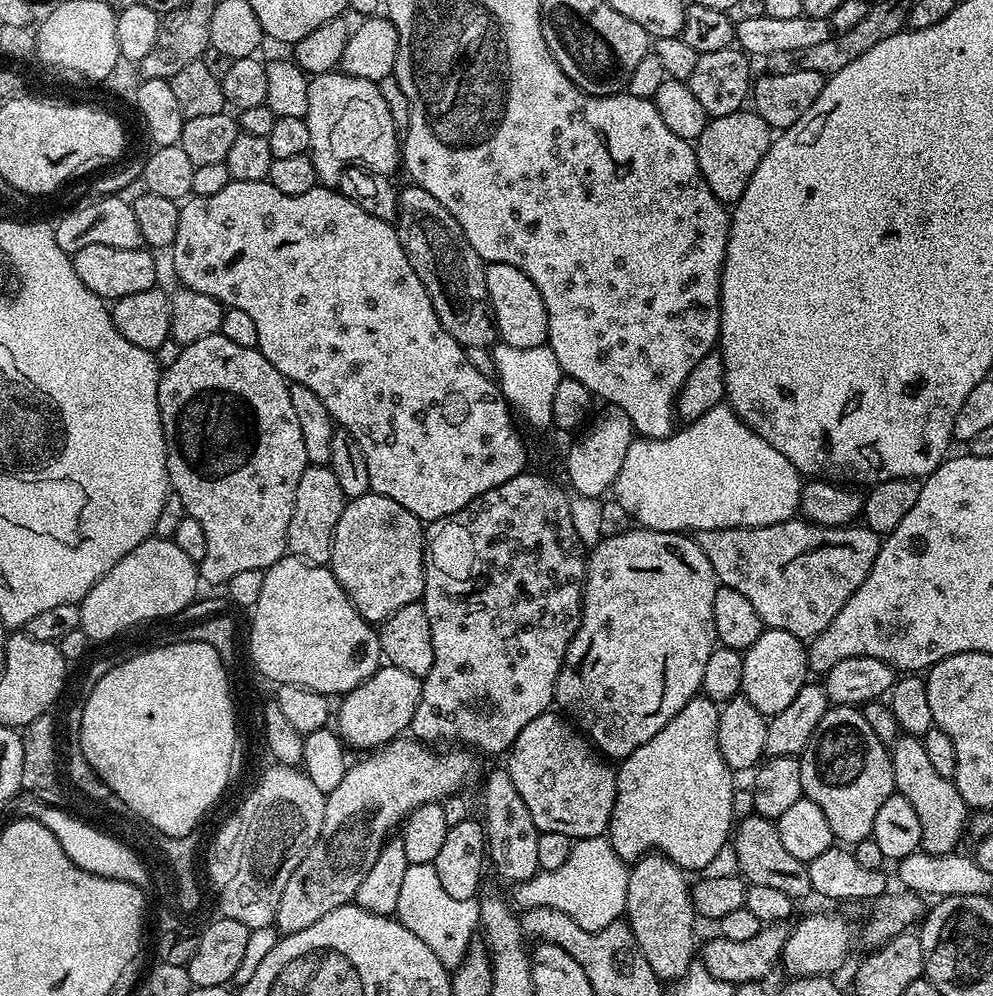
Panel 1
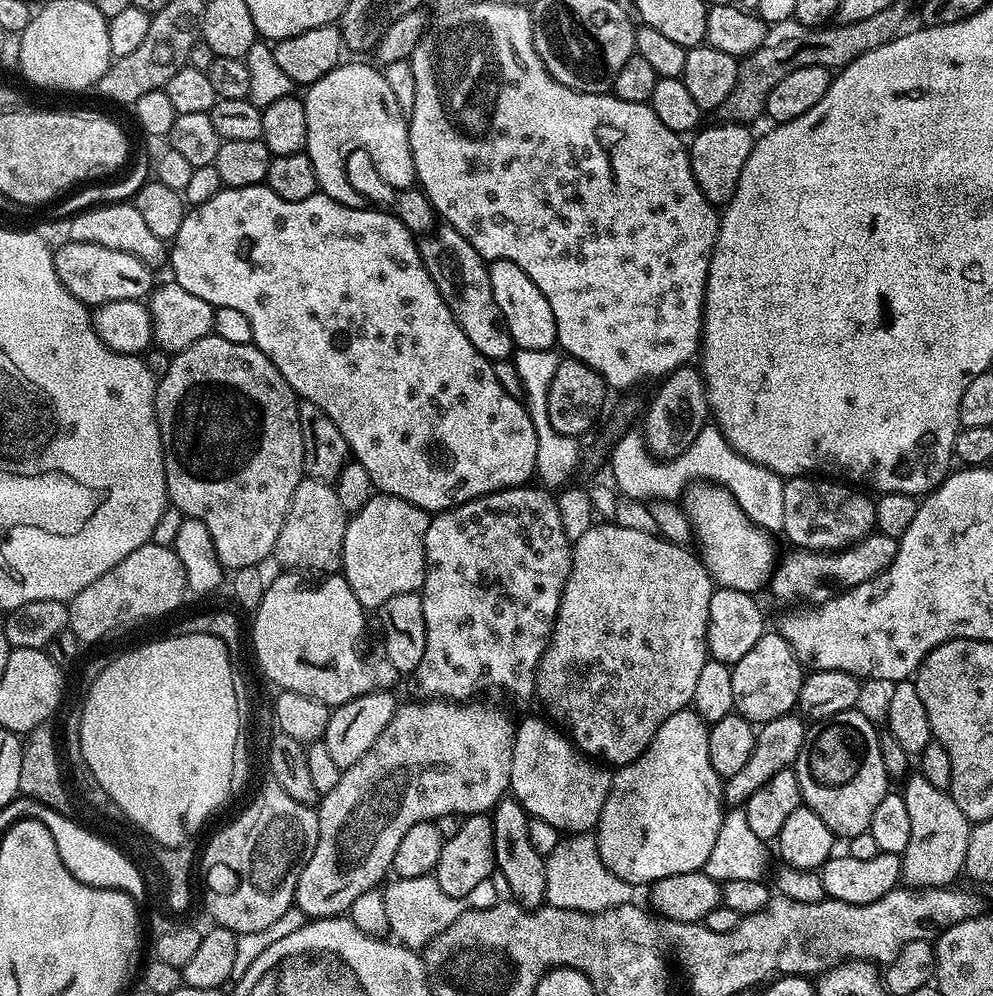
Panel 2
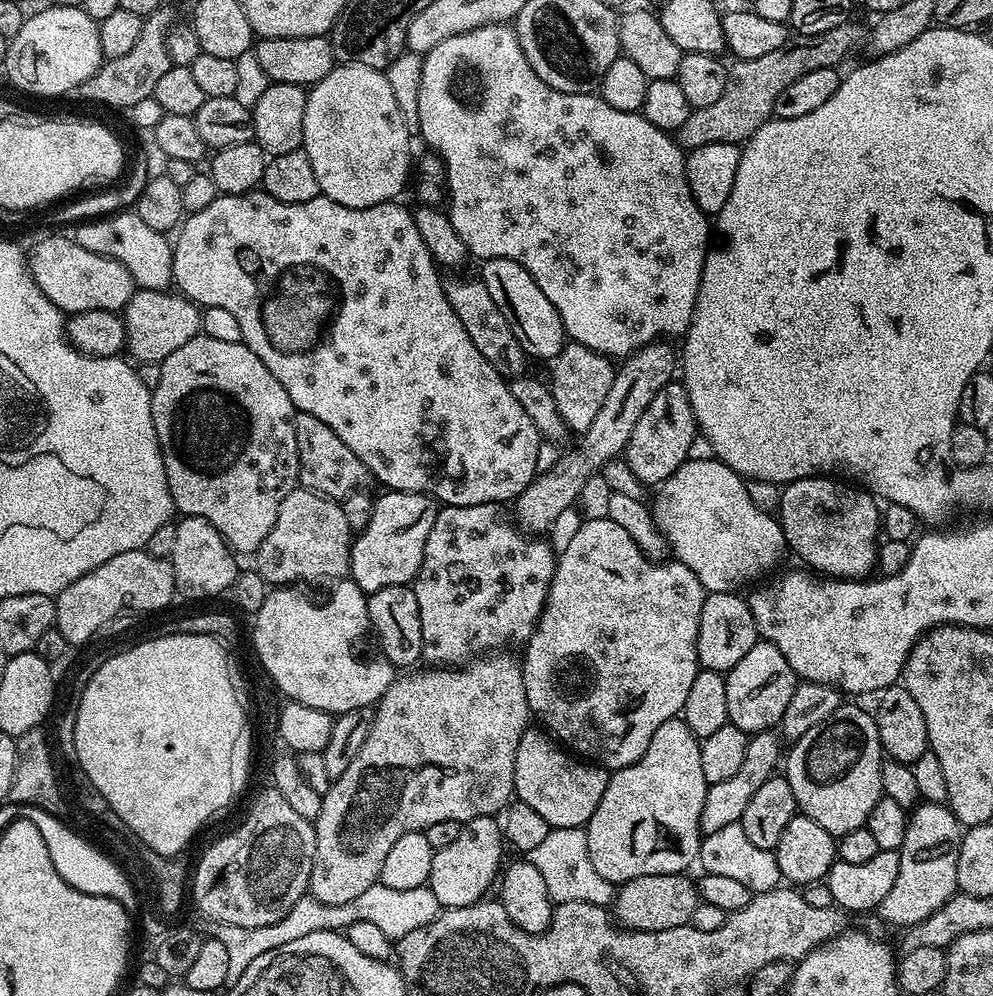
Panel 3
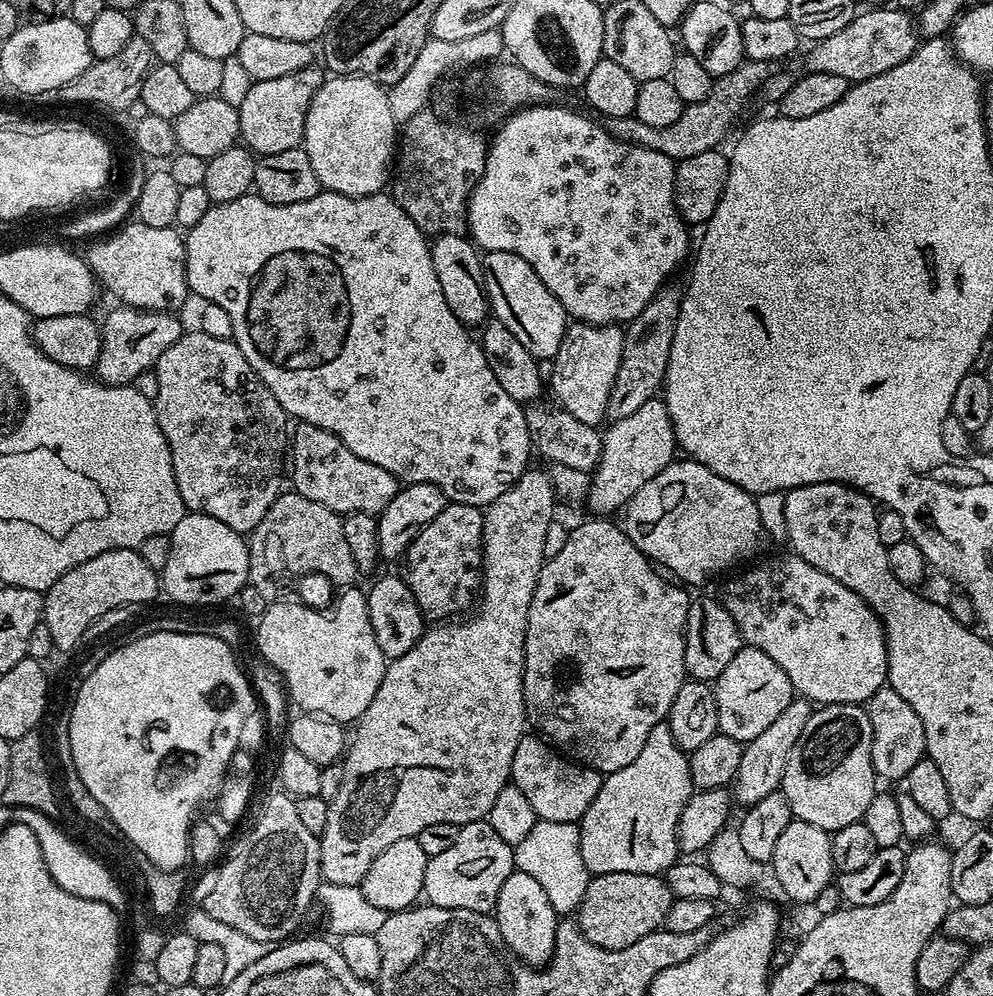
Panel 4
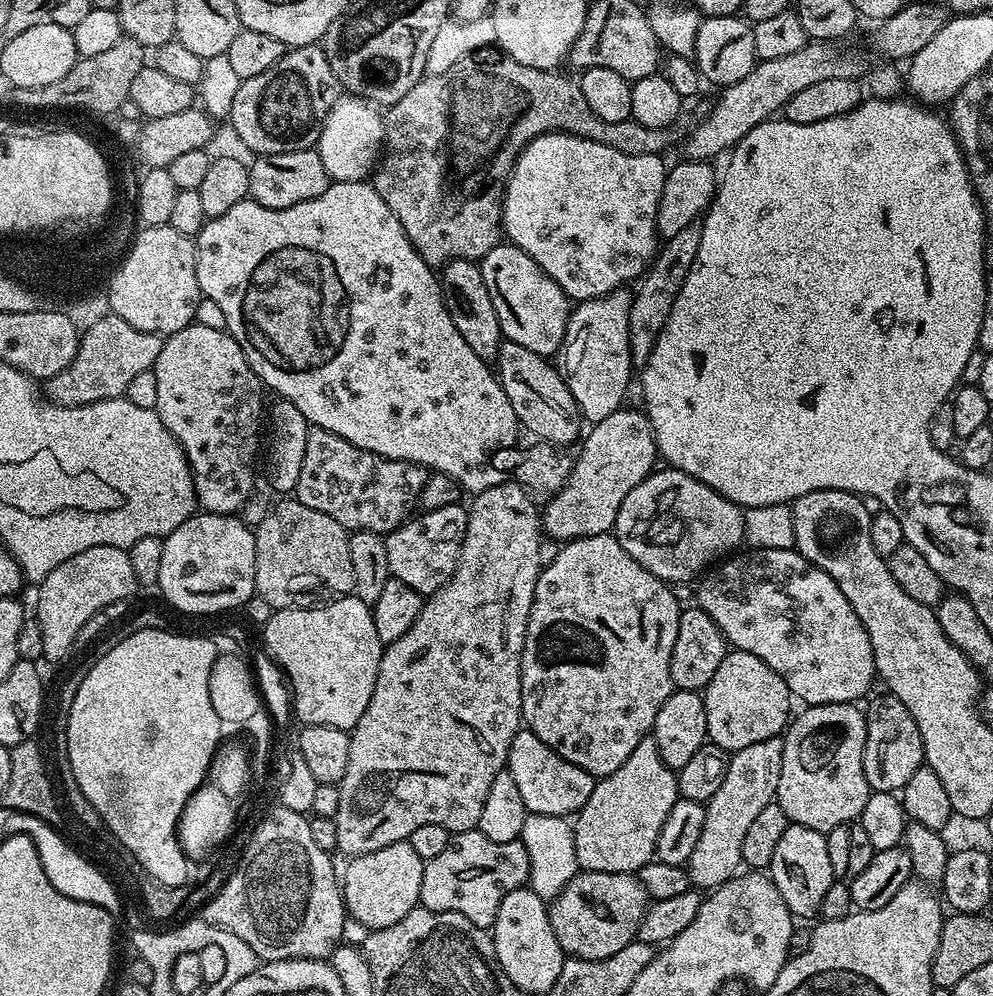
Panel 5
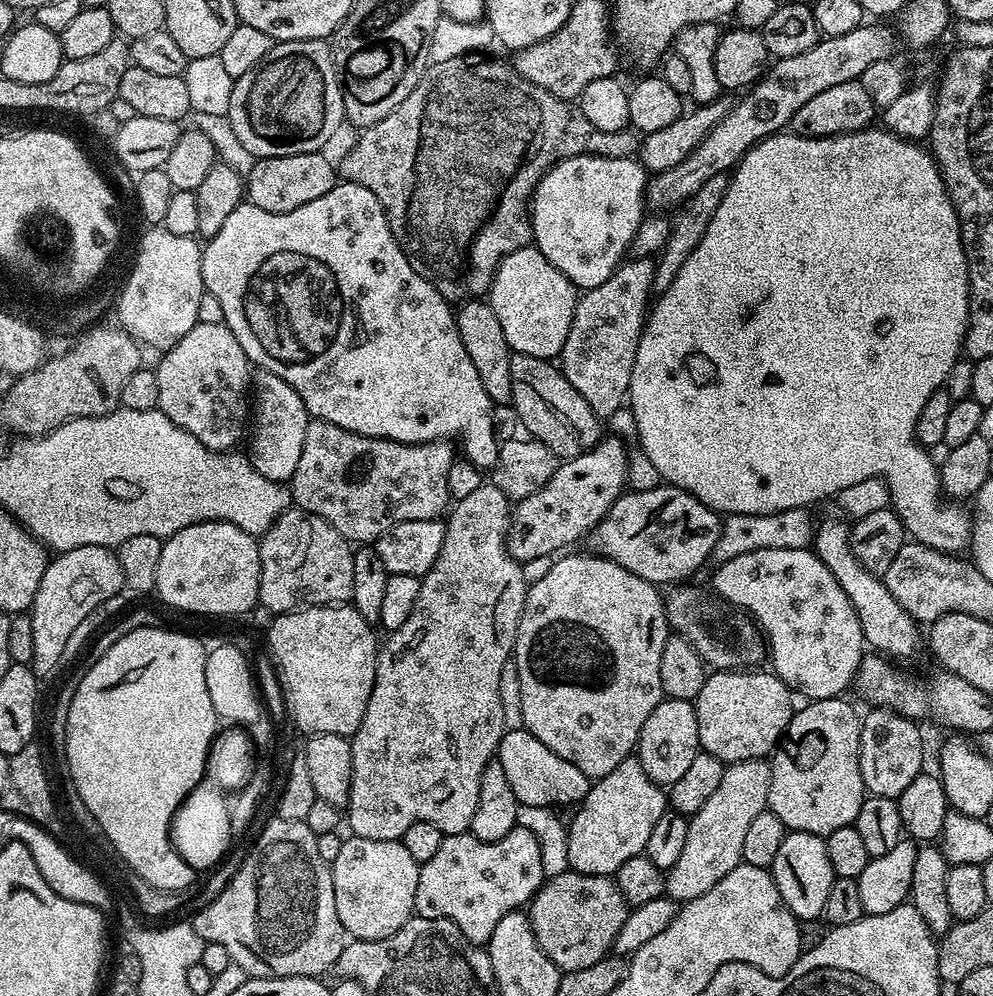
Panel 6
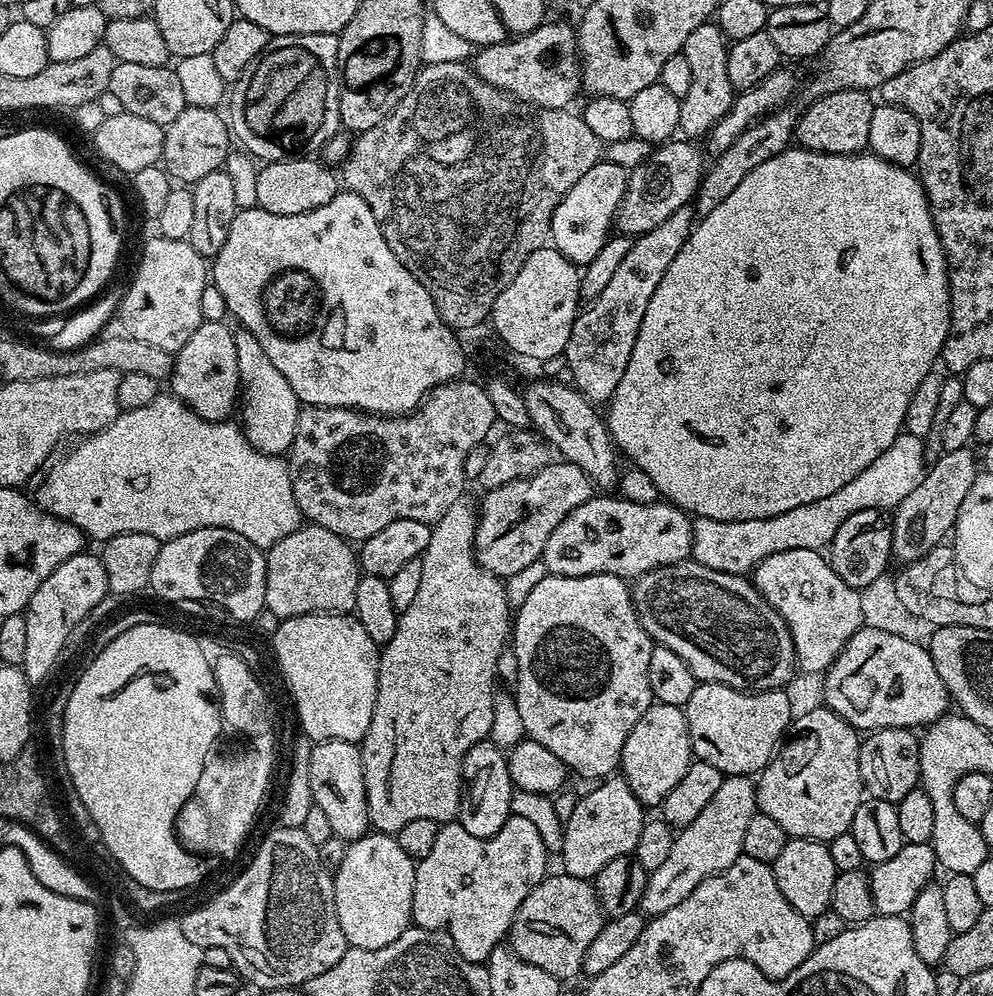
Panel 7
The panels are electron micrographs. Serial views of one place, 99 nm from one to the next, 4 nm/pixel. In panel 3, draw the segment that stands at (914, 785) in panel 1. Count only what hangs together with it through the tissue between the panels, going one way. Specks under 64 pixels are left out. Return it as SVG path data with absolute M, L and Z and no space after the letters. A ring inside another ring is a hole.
M917 803L911 809L906 826L906 838L898 849L898 879L890 894L882 898L878 915L888 924L911 926L930 918L949 898L957 895L958 850L962 826L947 804Z

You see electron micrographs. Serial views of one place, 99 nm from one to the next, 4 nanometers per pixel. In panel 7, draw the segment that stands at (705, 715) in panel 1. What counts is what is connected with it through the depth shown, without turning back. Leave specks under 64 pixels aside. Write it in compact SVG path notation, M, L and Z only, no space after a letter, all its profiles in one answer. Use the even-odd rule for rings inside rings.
M605 778L589 788L592 789L573 806L572 813L563 821L564 841L558 853L558 860L564 863L563 871L583 880L595 878L606 862L633 855L646 819L645 805L634 798L623 778Z

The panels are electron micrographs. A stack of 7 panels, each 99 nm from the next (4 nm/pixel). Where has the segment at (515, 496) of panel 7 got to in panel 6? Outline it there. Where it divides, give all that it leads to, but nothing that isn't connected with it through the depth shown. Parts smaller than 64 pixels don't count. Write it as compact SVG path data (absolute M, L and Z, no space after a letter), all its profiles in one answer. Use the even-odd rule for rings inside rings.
M605 435L601 439L599 444L595 444L591 450L588 452L583 452L577 456L565 459L563 462L557 463L554 474L550 478L550 482L546 482L546 486L542 486L542 490L538 490L534 494L530 494L530 498L519 501L514 508L514 519L511 521L510 527L508 529L508 539L506 541L508 546L508 553L513 556L518 561L529 560L530 558L542 558L543 556L555 557L557 554L563 553L565 550L571 549L568 548L571 546L575 540L583 541L585 537L589 535L592 529L604 516L608 515L611 510L611 507L614 506L615 502L622 493L625 491L626 483L628 480L628 452L624 449L624 444L616 436Z

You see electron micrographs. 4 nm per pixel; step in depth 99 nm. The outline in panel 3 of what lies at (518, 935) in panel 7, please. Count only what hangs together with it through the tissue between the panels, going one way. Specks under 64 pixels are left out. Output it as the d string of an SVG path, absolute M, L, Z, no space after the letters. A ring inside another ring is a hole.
M675 872L674 874L646 874L642 878L634 878L633 880L627 880L626 883L619 885L614 892L614 920L615 923L619 924L621 928L627 928L634 932L653 932L654 930L674 930L678 926L688 924L691 921L694 910L698 905L701 904L700 889L695 879L691 880L691 875L681 874Z

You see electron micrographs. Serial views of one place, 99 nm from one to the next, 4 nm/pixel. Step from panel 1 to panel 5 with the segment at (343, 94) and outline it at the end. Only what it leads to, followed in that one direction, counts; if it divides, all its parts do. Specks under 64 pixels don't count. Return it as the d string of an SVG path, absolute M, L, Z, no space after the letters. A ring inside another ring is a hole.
M341 95L328 111L320 131L317 152L333 181L367 179L379 161L384 141L383 115L363 97Z

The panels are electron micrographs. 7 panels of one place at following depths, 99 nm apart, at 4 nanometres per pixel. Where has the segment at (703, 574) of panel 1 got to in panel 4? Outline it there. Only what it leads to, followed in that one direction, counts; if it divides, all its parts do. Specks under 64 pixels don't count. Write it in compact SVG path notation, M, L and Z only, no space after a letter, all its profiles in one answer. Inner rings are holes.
M588 518L585 524L580 524L569 531L566 546L554 554L554 558L545 560L540 569L540 577L534 590L534 598L530 602L530 614L526 626L526 654L524 655L524 705L528 711L529 725L553 748L559 750L569 760L592 768L595 772L607 774L614 770L622 770L622 766L630 766L634 758L646 746L646 737L654 726L665 723L670 706L674 706L674 698L678 698L678 690L682 690L686 673L686 614L690 596L683 592L683 587L673 581L663 581L655 574L649 559L640 552L638 546L627 536L619 523L611 524L608 518Z

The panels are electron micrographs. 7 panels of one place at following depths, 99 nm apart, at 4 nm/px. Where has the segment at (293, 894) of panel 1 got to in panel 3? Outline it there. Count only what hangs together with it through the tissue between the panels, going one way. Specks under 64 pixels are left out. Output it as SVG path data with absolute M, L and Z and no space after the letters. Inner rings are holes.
M496 650L491 654L481 655L475 660L469 660L463 666L428 666L423 670L425 672L416 672L417 670L409 671L407 674L397 675L392 681L390 690L386 690L386 694L382 694L380 703L375 705L372 725L366 734L366 742L362 742L362 750L358 750L358 754L354 758L354 762L350 762L350 766L346 766L346 770L342 770L342 774L328 786L328 791L323 793L324 801L322 802L322 810L318 814L318 818L314 821L316 830L316 849L314 850L314 862L310 870L310 882L308 883L308 892L318 902L326 902L330 906L338 906L346 902L354 902L354 898L358 898L358 894L362 894L365 890L370 890L370 886L374 886L380 879L380 871L382 870L382 862L386 862L386 854L390 854L390 846L394 846L394 842L398 842L398 838L402 838L402 834L410 834L411 832L423 832L425 828L434 826L434 822L450 822L451 820L465 821L473 820L474 818L482 818L483 816L496 816L503 813L504 809L509 804L513 803L516 787L514 786L514 758L518 754L518 742L522 742L522 734L529 731L530 713L528 703L526 702L526 686L524 685L524 669L521 661L516 660L512 656L507 656L507 651Z

